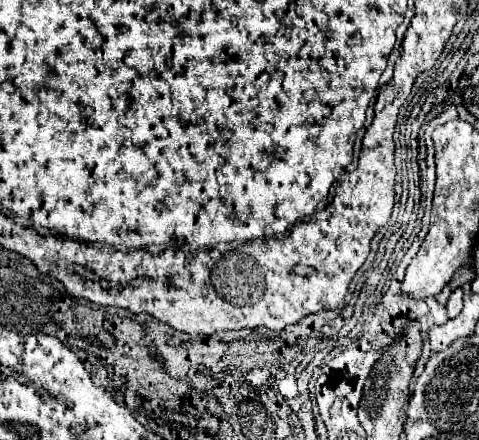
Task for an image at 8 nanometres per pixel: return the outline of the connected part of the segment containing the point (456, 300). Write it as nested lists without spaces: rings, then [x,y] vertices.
[[[457,288],[453,290],[453,294],[449,296],[449,302],[447,302],[447,316],[449,318],[455,318],[463,308],[463,290]]]

